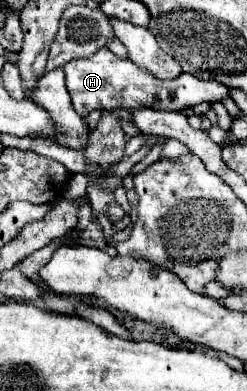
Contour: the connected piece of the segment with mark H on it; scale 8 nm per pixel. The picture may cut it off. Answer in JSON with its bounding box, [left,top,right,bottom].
[64,47,228,117]

